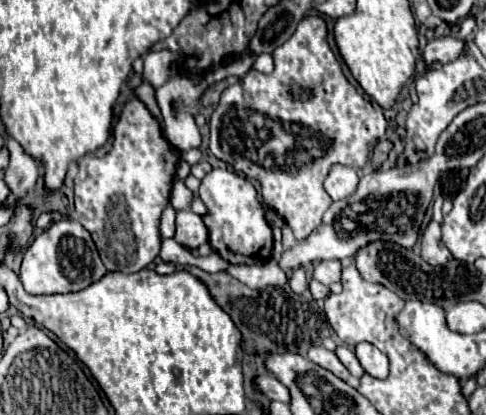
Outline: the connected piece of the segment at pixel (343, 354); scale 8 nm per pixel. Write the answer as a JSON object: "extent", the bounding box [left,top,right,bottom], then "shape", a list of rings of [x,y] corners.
{"extent":[337,345,365,377],"shape":[[[339,345],[337,347],[337,357],[339,357],[339,361],[355,375],[355,377],[361,377],[365,371],[363,371],[363,367],[361,367],[361,363],[357,361],[357,357],[355,357],[355,353],[347,347],[347,345]]]}

